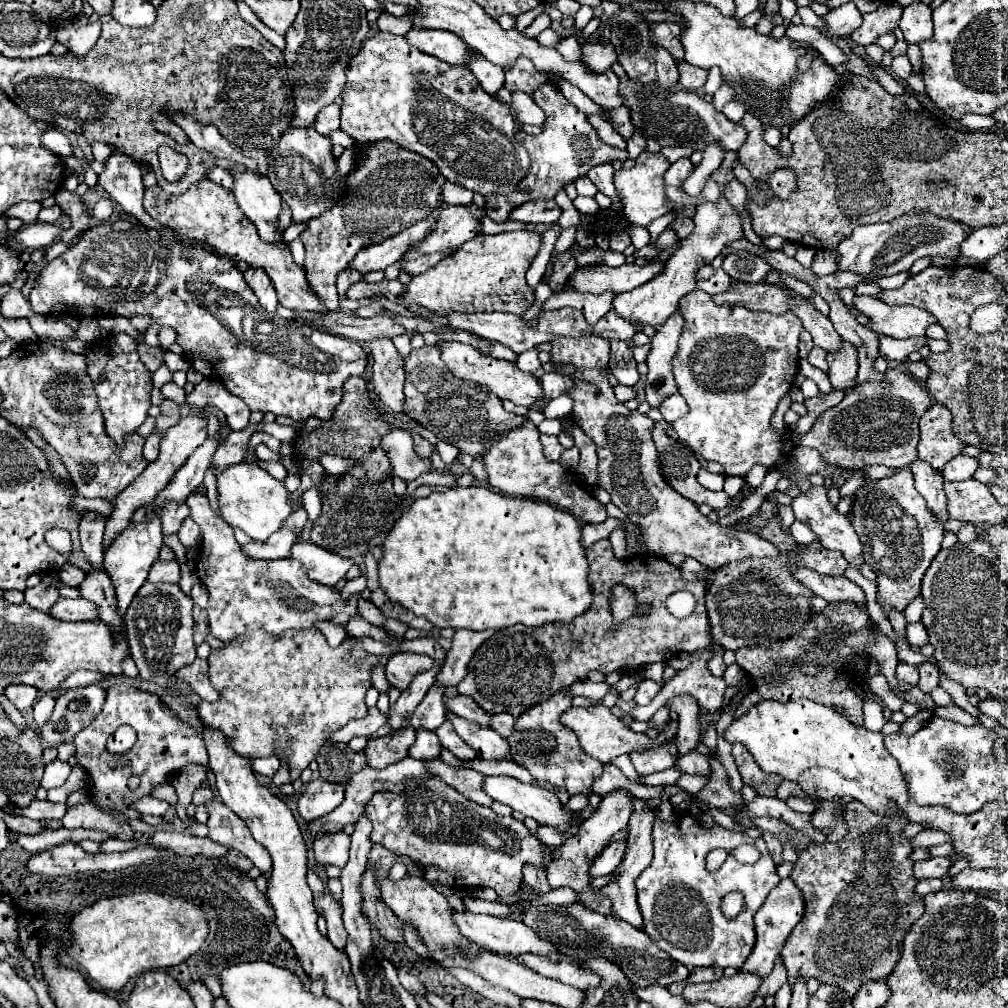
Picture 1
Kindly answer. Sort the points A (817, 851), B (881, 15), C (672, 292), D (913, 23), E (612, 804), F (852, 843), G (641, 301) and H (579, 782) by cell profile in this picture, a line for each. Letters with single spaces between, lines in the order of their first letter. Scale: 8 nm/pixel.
A F
B
C G
D
E
H

